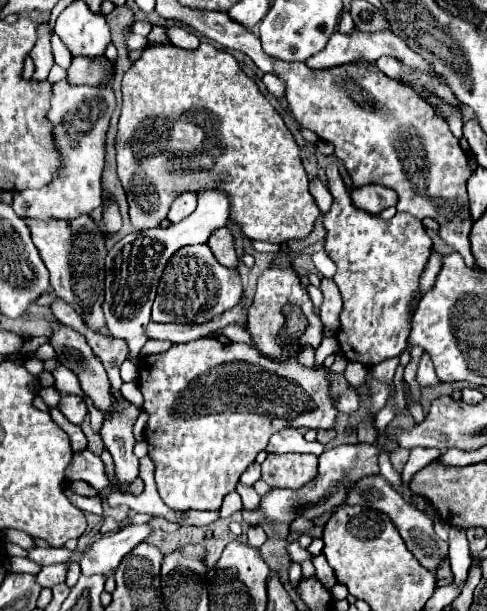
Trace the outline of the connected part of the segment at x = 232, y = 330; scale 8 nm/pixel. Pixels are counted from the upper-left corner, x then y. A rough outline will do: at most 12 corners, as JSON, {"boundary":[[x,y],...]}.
{"boundary":[[236,324],[209,337],[226,336],[231,342],[252,344],[252,336]]}

